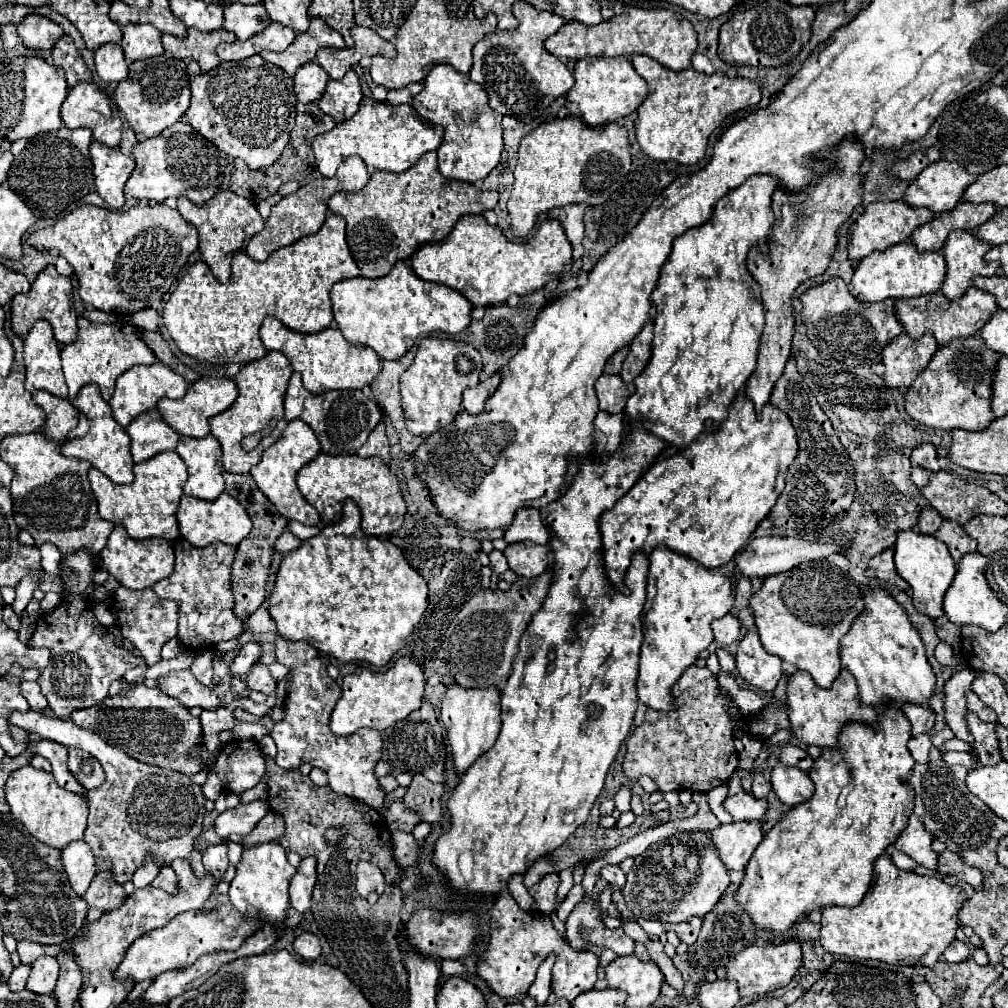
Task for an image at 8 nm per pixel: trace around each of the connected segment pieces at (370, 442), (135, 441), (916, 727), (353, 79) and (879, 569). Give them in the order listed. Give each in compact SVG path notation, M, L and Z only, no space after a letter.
M380 422L372 434L368 436L368 440L364 442L364 446L358 450L358 456L362 458L368 458L368 456L380 456L384 464L390 462L390 446L388 446L388 438L386 438L386 432L384 432L384 422Z
M148 410L134 418L126 432L130 436L130 454L134 462L144 462L162 450L174 450L180 440L178 432L168 428L156 410Z
M902 704L902 710L906 718L912 722L912 736L926 734L932 730L936 722L936 714L932 712L930 706L920 706L920 704Z
M348 70L346 76L340 80L328 80L326 92L316 104L324 114L332 116L340 124L356 114L360 100L362 100L360 80L354 70Z
M888 548L886 552L880 552L878 556L874 556L874 560L870 560L868 568L874 572L876 578L880 578L880 580L884 580L888 584L894 584L900 590L908 590L908 584L896 572L896 566L894 566L894 550L892 548Z

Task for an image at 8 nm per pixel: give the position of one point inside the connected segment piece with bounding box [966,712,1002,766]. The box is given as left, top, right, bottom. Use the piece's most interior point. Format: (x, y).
(985, 741)

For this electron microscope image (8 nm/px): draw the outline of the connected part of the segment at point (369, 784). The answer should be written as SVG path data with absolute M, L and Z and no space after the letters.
M280 636L274 642L274 654L276 660L290 670L292 676L290 690L284 702L284 718L278 720L270 732L278 746L278 766L284 770L296 770L300 768L300 764L308 762L310 766L316 766L328 774L328 784L334 792L362 800L378 810L390 830L412 832L412 828L422 822L422 816L418 816L418 812L410 812L410 808L406 808L402 800L394 800L388 808L384 808L386 792L380 788L378 776L374 774L374 766L382 756L382 734L372 728L362 728L356 734L342 738L330 732L330 712L338 702L338 696L342 696L342 690L328 676L326 664L322 662L318 650L306 642L290 642Z

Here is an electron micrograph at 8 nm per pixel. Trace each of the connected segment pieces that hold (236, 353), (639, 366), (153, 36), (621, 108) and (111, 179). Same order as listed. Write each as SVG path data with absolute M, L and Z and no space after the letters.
M330 214L320 228L320 232L306 236L286 248L276 250L266 262L256 262L248 258L244 252L232 258L232 276L226 284L220 284L210 268L202 264L202 260L194 262L184 276L178 280L176 290L170 294L170 300L164 306L164 326L168 328L172 340L180 348L180 352L194 356L198 360L210 364L246 364L252 360L260 360L266 354L266 348L258 336L264 318L272 316L286 324L286 328L302 334L314 334L328 326L332 326L332 306L330 306L330 288L332 284L344 278L356 278L360 270L350 256L346 234L344 234L344 220L338 214Z
M648 322L640 334L632 340L630 344L630 352L622 364L620 376L624 382L632 382L648 364L650 356L652 356L652 332L654 332L654 324Z
M128 24L122 28L124 38L120 42L128 64L164 54L162 34L150 24Z
M582 58L576 62L574 68L574 86L570 88L570 92L566 94L566 108L570 116L582 118L584 124L588 126L604 126L610 122L616 122L620 118L630 116L648 96L648 84L636 74L636 70L632 68L628 58Z
M92 142L90 146L96 192L110 208L120 208L124 204L124 184L134 170L134 160L116 148Z

